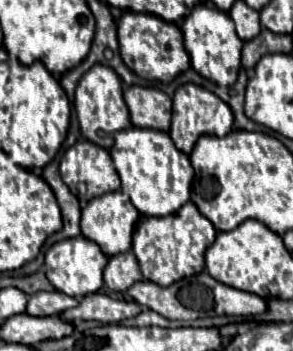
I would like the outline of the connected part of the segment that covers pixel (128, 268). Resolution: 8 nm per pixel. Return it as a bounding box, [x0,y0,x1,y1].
[104,251,142,291]

